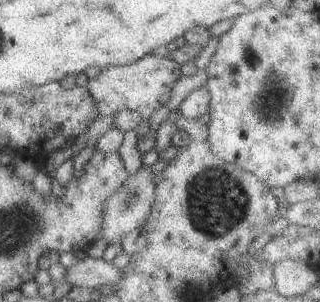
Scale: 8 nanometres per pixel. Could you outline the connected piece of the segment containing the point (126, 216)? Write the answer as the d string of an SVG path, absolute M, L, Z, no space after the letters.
M140 167L136 173L129 175L127 181L119 187L119 191L115 191L109 199L105 201L105 209L103 209L103 221L101 221L101 231L95 242L101 241L107 244L107 247L115 244L122 244L135 229L144 227L150 218L153 209L153 201L155 201L156 182L154 174L150 167Z

